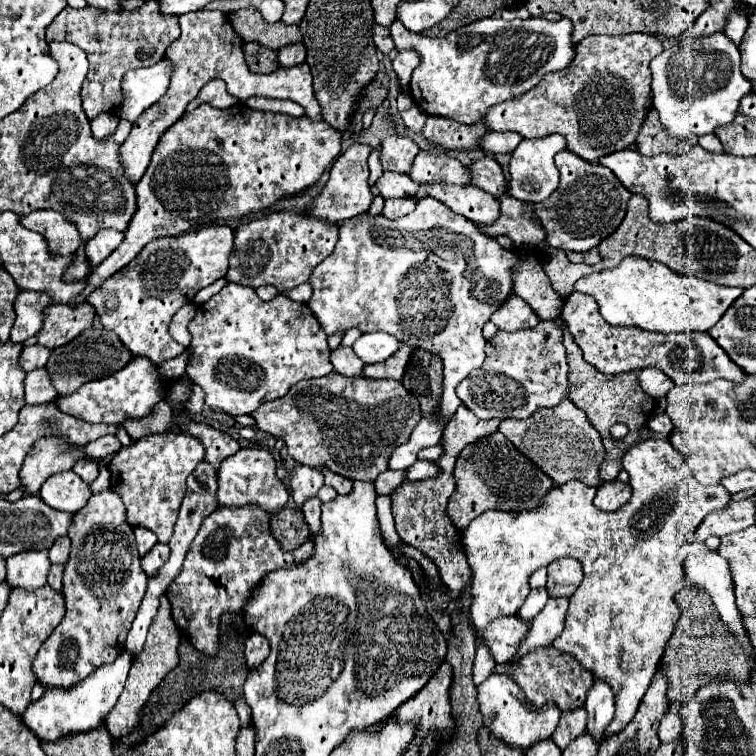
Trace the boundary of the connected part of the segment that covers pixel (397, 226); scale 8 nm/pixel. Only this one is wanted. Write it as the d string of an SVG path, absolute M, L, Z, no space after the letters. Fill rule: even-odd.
M429 195L417 201L415 211L405 217L387 219L385 215L361 213L339 225L337 247L309 275L313 295L307 305L321 323L325 335L345 335L353 327L357 327L361 333L385 331L409 347L437 355L445 365L441 417L423 417L413 430L409 441L395 447L388 468L407 469L416 461L417 452L425 447L437 445L437 441L441 439L445 423L461 405L455 387L485 361L483 325L513 295L513 273L521 259L523 257L517 251L503 249L493 237L481 233L473 221L453 213L445 203Z

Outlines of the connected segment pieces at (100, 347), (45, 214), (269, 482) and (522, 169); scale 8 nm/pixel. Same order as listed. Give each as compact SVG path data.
M95 325L93 329L81 333L81 337L75 337L69 345L59 347L57 361L47 361L45 369L51 377L53 387L59 393L59 397L67 397L89 381L97 381L97 379L117 373L119 369L123 369L129 363L129 359L131 359L131 353L129 353L129 349L125 349L125 345L121 345L119 337L109 333L107 329L103 329L101 325Z
M33 211L21 217L21 223L31 231L41 233L49 241L53 253L71 255L81 245L81 235L77 225L71 223L59 211Z
M239 449L235 455L225 457L217 469L217 501L223 507L245 507L245 505L257 505L265 513L273 513L277 509L283 509L289 501L289 491L283 485L283 481L275 475L277 461L267 449Z
M547 135L543 139L523 139L513 151L509 161L509 195L521 201L539 203L547 199L559 185L559 171L553 163L557 151L565 149L565 139L561 135Z

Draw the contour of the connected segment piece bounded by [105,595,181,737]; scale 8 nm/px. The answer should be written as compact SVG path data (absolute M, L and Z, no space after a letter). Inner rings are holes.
M163 595L161 597L161 605L157 611L157 617L153 619L153 625L149 629L149 637L145 641L145 649L141 653L141 657L137 657L137 661L133 661L127 683L123 693L119 695L117 705L113 707L113 711L109 713L109 717L105 719L105 727L109 729L109 733L113 737L121 737L121 733L129 733L129 729L133 729L133 725L137 725L139 721L139 711L145 705L149 693L159 685L159 681L177 665L177 645L181 641L181 631L175 625L173 617L171 617L171 605L169 599Z

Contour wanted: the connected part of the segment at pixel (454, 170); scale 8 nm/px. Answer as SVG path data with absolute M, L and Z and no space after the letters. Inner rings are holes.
M421 151L415 157L413 169L409 171L419 185L433 185L433 183L449 183L449 185L469 185L471 183L471 169L463 165L459 159L449 157L445 153L431 155Z

